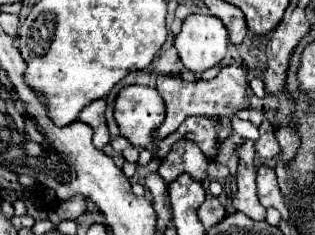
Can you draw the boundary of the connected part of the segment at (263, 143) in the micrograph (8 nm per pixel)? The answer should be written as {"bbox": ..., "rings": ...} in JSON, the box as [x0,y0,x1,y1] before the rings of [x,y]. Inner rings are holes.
{"bbox":[256,136,280,158],"rings":[[[272,136],[268,138],[258,138],[256,142],[256,152],[262,156],[262,158],[274,158],[278,152],[280,152],[280,146],[278,146],[278,140]]]}

